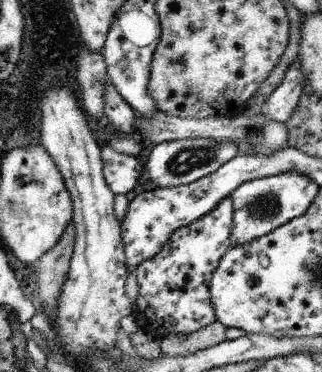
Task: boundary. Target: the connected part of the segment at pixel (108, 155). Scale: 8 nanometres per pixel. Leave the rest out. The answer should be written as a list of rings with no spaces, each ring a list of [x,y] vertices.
[[[105,145],[103,154],[104,158],[104,178],[112,187],[115,194],[129,194],[143,172],[141,162],[136,156],[127,155],[115,151],[110,145]]]

